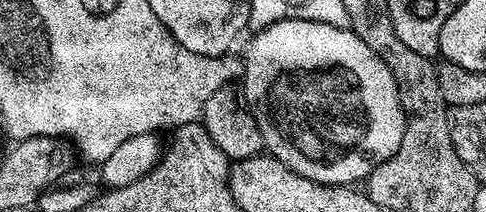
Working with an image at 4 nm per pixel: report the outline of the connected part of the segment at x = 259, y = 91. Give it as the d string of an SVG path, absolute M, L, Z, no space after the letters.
M283 20L270 26L264 26L263 29L256 31L252 35L249 47L245 50L245 94L243 90L243 102L247 107L253 119L257 122L257 127L261 133L261 141L264 149L272 157L285 165L293 173L310 178L312 182L318 182L323 186L349 186L357 184L357 181L368 179L371 171L378 166L380 162L387 161L399 148L403 140L405 131L405 114L401 111L399 104L399 92L395 84L395 76L391 76L391 68L355 32L351 29L331 28L331 24L322 22L312 22L311 20Z

